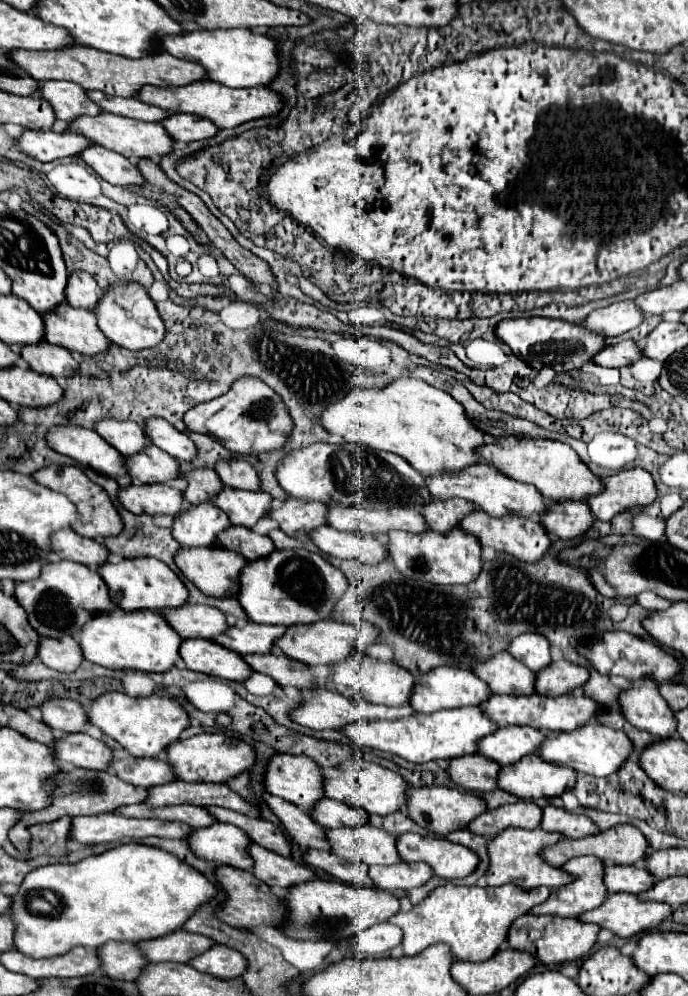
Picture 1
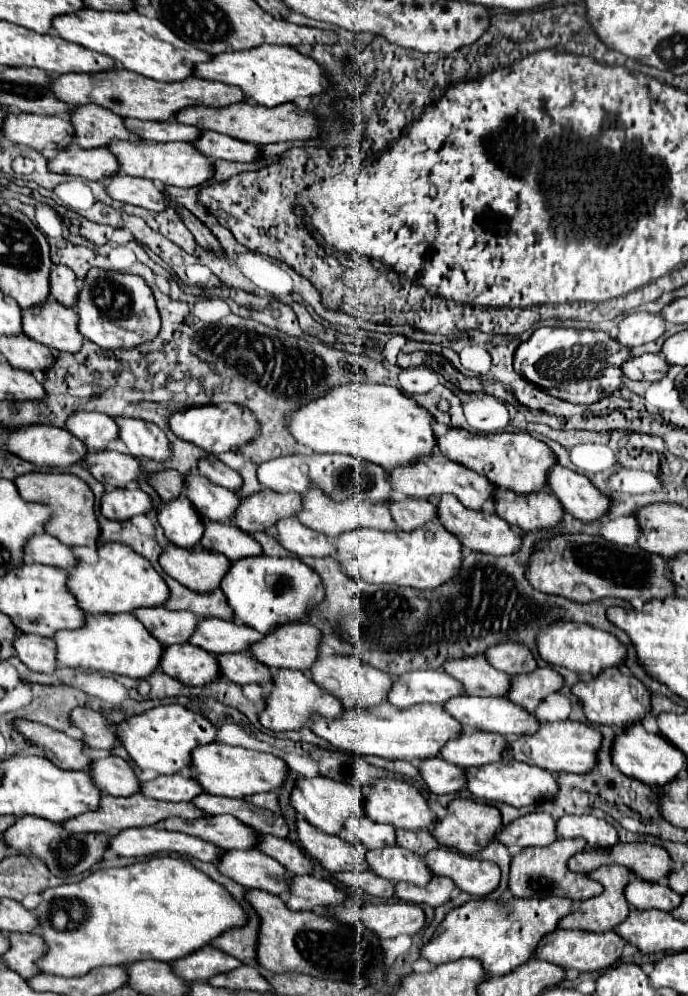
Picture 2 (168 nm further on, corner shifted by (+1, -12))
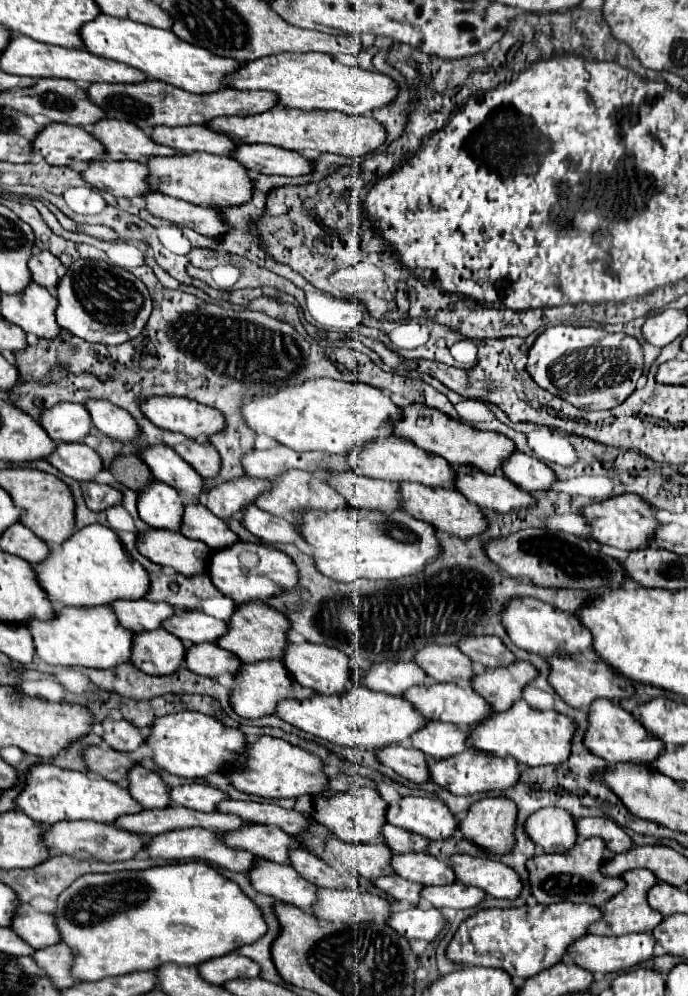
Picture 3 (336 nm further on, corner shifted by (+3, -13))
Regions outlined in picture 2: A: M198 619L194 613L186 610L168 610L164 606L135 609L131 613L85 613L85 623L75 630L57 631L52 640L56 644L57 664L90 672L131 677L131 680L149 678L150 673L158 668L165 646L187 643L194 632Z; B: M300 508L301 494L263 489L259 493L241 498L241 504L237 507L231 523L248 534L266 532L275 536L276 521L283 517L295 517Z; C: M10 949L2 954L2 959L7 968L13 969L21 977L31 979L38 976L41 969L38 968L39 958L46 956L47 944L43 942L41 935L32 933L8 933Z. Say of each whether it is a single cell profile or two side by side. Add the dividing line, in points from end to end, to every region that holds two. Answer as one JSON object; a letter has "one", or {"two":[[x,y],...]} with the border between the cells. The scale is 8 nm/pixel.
{"A":{"two":[[133,612],[145,628],[164,646]]},"B":"one","C":"one"}

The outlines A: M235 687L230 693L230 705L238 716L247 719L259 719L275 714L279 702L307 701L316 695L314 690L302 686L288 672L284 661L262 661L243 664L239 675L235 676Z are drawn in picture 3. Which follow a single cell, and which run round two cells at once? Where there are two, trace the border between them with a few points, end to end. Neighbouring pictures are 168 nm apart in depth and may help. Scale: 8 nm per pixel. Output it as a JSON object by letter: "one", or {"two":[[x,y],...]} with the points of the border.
{"A":"one"}

